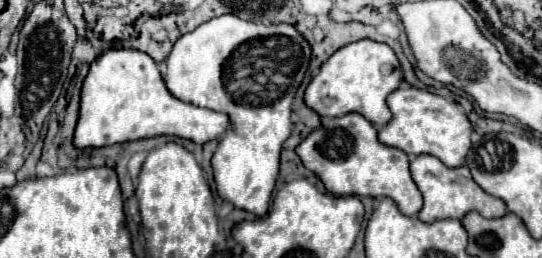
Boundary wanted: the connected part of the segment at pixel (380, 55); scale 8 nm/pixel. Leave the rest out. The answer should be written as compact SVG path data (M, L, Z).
M362 39L338 49L312 79L304 93L304 101L322 117L342 117L346 113L360 113L376 127L384 127L392 113L386 105L386 97L402 83L402 67L394 51L386 43Z

